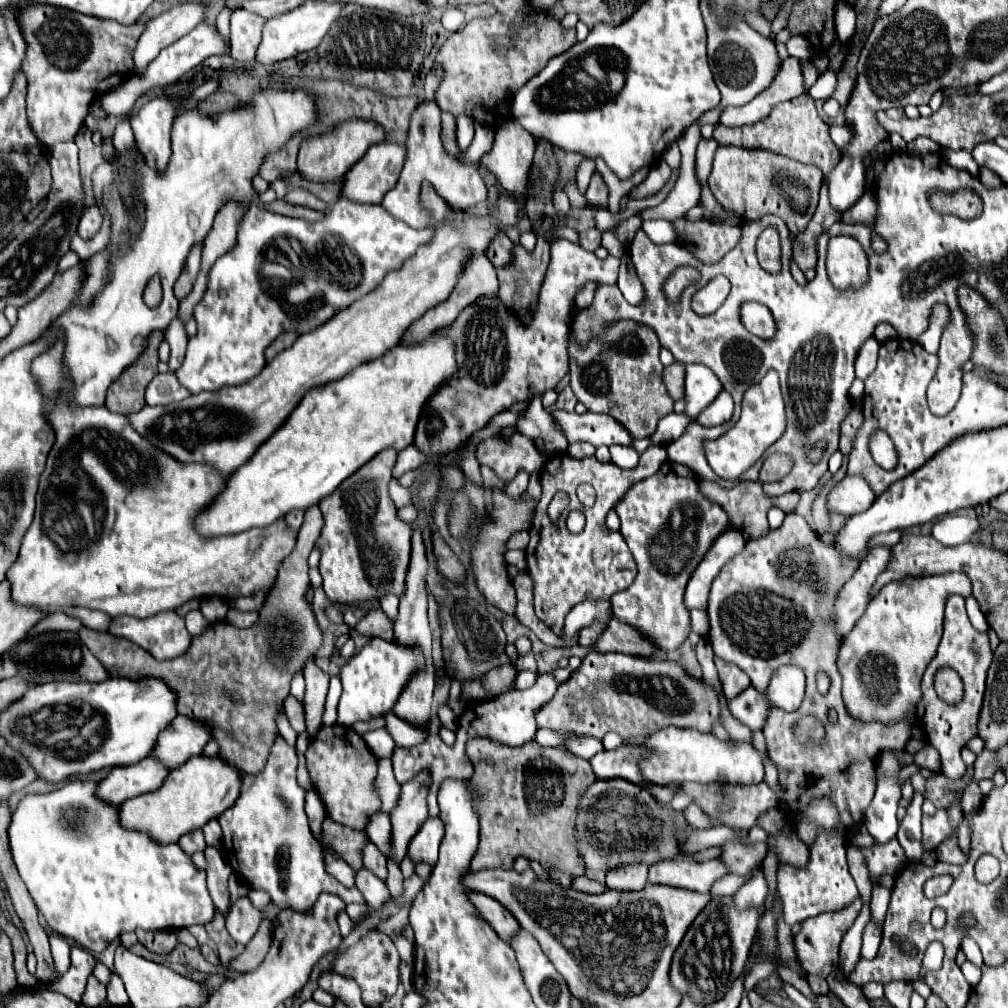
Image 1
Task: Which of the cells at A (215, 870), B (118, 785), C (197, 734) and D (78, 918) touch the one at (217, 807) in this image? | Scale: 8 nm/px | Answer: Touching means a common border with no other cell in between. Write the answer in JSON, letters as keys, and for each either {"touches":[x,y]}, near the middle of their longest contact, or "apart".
{"A":"apart","B":{"touches":[146,792]},"C":{"touches":[185,760]},"D":{"touches":[141,832]}}

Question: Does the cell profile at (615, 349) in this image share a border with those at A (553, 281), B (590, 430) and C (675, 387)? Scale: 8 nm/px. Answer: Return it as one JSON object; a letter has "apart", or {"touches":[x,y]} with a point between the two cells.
{"A":{"touches":[568,358]},"B":{"touches":[614,420]},"C":{"touches":[665,386]}}

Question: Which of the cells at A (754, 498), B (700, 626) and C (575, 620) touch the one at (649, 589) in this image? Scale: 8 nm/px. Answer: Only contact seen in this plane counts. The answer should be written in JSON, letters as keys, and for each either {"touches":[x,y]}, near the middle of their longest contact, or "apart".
{"A":{"touches":[713,501]},"B":{"touches":[689,621]},"C":{"touches":[610,608]}}

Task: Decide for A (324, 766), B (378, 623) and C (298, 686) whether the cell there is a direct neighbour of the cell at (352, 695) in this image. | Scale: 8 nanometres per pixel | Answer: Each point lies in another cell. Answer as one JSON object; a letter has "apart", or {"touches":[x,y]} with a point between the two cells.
{"A":{"touches":[344,725]},"B":{"touches":[383,639]},"C":"apart"}

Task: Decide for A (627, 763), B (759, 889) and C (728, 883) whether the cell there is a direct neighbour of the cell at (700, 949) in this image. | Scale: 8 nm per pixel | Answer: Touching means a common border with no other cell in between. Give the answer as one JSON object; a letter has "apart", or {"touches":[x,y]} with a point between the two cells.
{"A":"apart","B":{"touches":[744,909]},"C":{"touches":[721,896]}}

